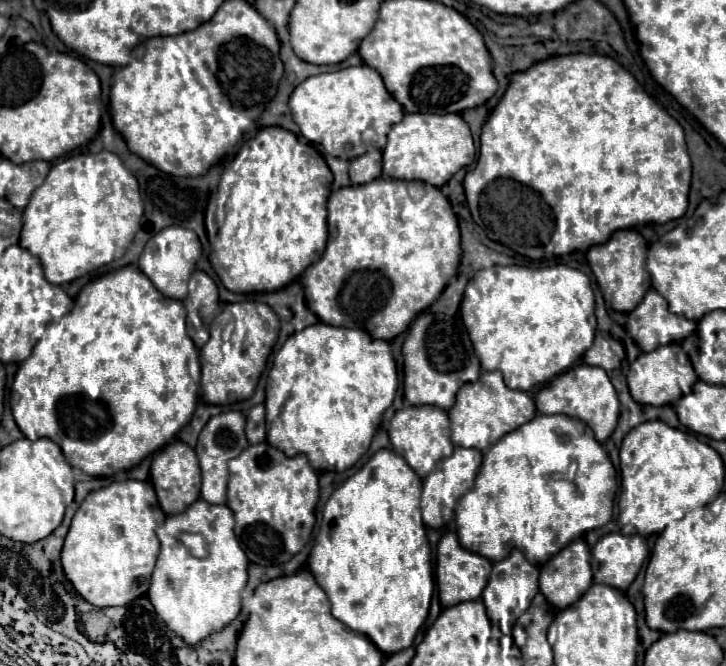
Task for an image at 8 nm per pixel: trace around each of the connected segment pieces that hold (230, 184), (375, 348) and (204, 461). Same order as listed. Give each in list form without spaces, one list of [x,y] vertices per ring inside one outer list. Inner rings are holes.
[[[283,127],[261,129],[240,150],[225,167],[215,197],[209,197],[215,207],[207,219],[207,236],[211,246],[209,260],[225,289],[233,293],[277,291],[295,281],[311,263],[319,261],[325,251],[327,197],[333,173],[313,145],[303,143],[297,135]]]
[[[315,323],[293,333],[273,357],[267,375],[267,443],[287,457],[305,455],[315,471],[345,471],[353,467],[369,449],[381,425],[383,413],[391,407],[397,391],[397,367],[391,347],[383,339],[373,339],[363,329],[333,327]]]
[[[227,411],[227,413],[219,413],[215,417],[209,419],[209,423],[203,427],[195,453],[199,460],[201,469],[200,497],[205,499],[207,503],[225,503],[225,493],[227,493],[227,479],[229,479],[229,471],[227,471],[227,461],[237,457],[245,447],[247,447],[247,439],[245,439],[245,417],[243,413],[237,411]]]

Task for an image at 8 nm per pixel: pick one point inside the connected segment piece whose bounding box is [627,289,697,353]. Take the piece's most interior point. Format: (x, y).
(651, 324)

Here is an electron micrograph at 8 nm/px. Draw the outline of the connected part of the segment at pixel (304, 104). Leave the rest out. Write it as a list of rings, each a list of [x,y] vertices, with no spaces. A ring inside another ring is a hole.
[[[347,67],[333,73],[321,73],[305,79],[295,87],[289,107],[303,137],[315,145],[321,145],[329,155],[339,159],[355,159],[367,149],[383,149],[389,129],[403,119],[403,107],[389,95],[381,75],[367,67]],[[373,129],[373,141],[363,143],[363,133]]]

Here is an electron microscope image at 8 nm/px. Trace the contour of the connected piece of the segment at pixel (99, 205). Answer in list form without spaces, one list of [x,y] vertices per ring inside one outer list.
[[[111,151],[81,153],[55,163],[23,209],[19,245],[39,257],[53,285],[69,283],[115,259],[131,245],[143,215],[139,183]]]

